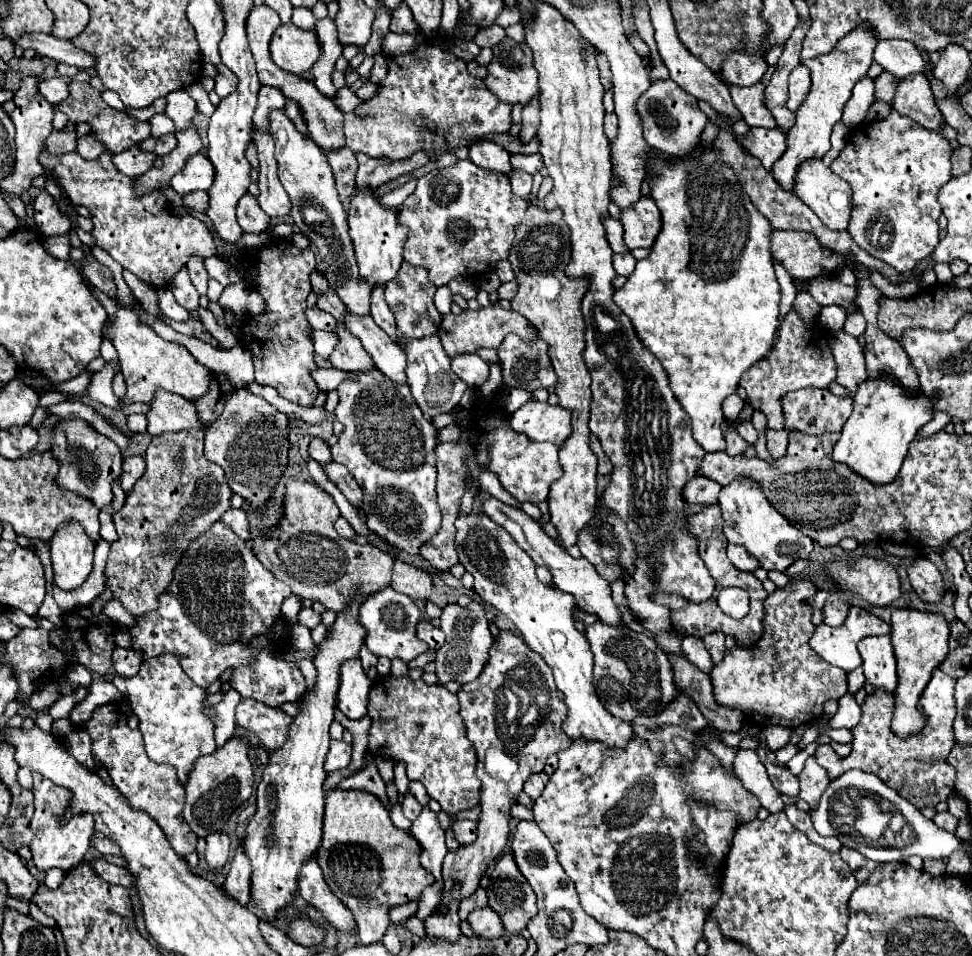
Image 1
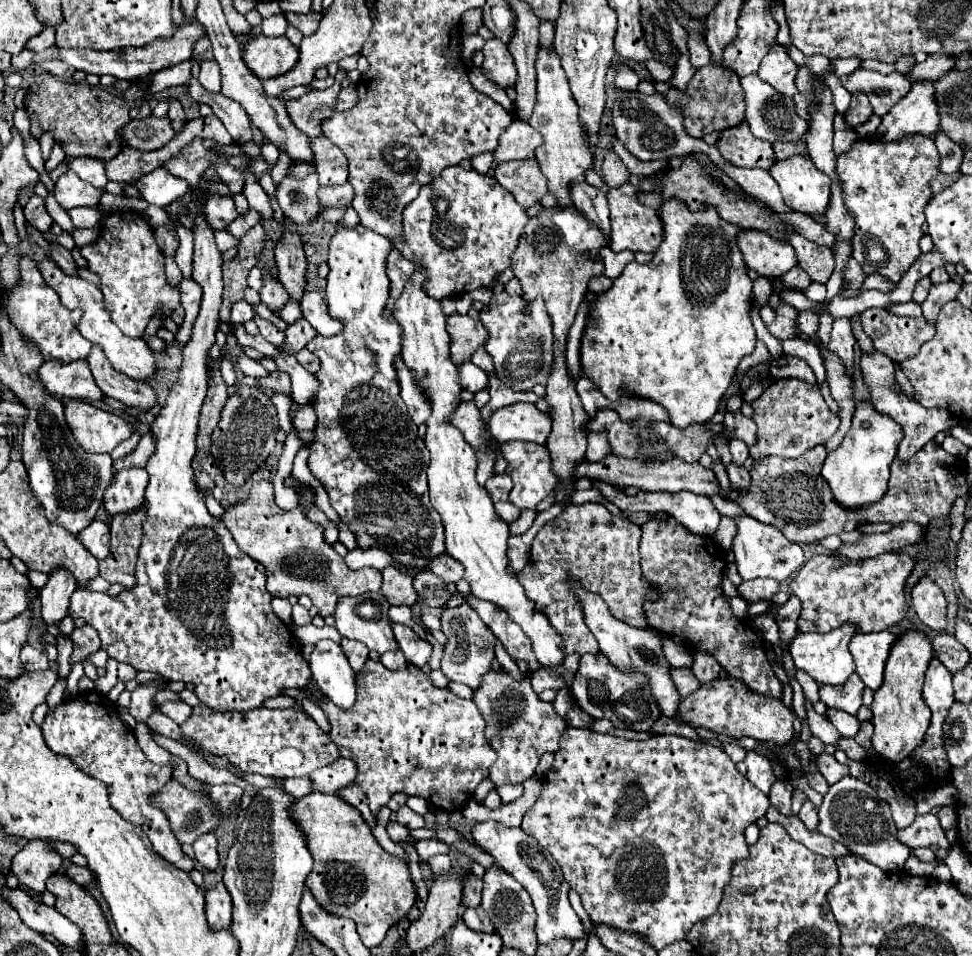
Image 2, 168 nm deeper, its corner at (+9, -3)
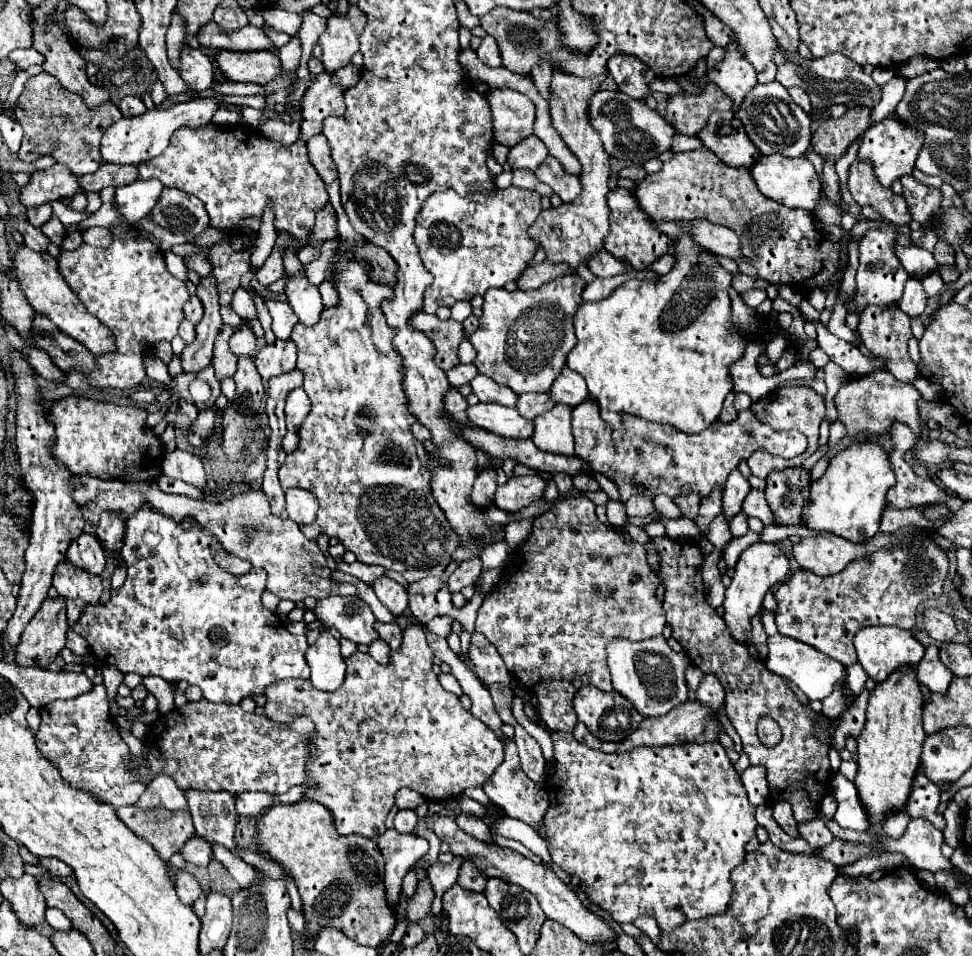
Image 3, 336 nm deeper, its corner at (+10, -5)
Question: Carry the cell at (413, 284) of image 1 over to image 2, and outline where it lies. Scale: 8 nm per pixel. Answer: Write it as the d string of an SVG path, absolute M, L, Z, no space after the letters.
M392 249L388 259L386 259L386 273L388 273L388 279L390 279L390 299L388 299L388 307L386 307L388 313L392 313L394 301L402 295L404 285L410 279L412 271L414 271L412 261L404 259L404 255L400 255L398 251Z

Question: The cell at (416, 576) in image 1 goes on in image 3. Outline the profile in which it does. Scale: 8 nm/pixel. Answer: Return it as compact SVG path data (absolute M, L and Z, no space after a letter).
M379 577L373 583L373 591L379 597L379 601L395 615L399 617L407 607L409 607L409 593L403 585L389 577Z

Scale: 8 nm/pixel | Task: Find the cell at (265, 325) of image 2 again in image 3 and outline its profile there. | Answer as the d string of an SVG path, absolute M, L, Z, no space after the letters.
M239 289L231 301L231 307L233 311L243 317L243 319L259 319L257 317L257 309L255 309L255 303L253 303L253 297L249 295L249 291L245 289Z

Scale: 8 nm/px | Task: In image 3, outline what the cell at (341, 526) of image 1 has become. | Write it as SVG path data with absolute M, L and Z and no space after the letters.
M289 489L285 491L285 499L287 499L289 519L293 519L295 523L305 523L305 525L315 521L315 513L317 513L315 495L311 495L305 489Z

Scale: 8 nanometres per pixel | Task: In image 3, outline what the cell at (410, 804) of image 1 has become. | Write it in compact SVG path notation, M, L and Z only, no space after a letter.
M401 809L401 811L395 815L395 829L397 829L399 833L411 833L411 831L415 831L417 821L419 821L419 817L415 815L415 811L411 811L411 809Z

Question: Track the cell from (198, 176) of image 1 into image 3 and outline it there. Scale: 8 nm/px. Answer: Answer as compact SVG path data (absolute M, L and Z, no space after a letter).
M137 179L131 185L123 185L117 189L115 201L117 201L121 215L129 223L139 223L155 207L163 189L165 187L159 185L159 181L155 181L155 179L147 179L147 181Z

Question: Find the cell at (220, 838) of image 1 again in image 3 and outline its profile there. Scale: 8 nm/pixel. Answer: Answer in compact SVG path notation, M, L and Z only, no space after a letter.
M193 837L191 841L187 841L187 845L183 845L181 853L183 853L185 861L193 863L193 865L207 867L211 861L211 845L207 845L207 841L203 841L201 837Z

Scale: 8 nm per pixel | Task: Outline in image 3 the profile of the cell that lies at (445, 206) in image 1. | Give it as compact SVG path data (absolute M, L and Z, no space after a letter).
M507 187L493 189L493 193L467 193L461 197L455 189L437 191L427 197L415 225L415 243L419 247L419 255L423 265L433 273L433 283L425 293L425 313L435 313L439 305L453 305L457 301L471 301L475 295L485 295L493 287L503 287L507 281L515 281L519 273L527 267L529 259L535 255L537 245L529 239L527 229L541 213L541 197L535 191Z

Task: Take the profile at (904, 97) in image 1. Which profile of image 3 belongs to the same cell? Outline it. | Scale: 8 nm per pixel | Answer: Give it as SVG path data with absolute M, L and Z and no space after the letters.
M779 47L777 55L775 55L775 63L779 63L779 75L777 81L783 87L803 87L807 91L807 95L811 97L811 105L835 105L835 103L857 103L857 105L865 105L869 109L873 109L879 101L881 101L881 85L877 85L873 81L871 75L867 75L863 71L861 65L857 65L855 61L843 57L843 55L827 55L821 59L803 59L799 57L791 57L791 61L787 61L783 57L783 49Z

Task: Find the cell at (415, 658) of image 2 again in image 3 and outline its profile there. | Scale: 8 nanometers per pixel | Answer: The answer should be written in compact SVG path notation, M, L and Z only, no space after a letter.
M377 623L375 629L377 629L377 633L381 635L381 639L389 643L389 647L391 647L393 651L401 649L403 631L401 631L401 627L399 627L397 623Z

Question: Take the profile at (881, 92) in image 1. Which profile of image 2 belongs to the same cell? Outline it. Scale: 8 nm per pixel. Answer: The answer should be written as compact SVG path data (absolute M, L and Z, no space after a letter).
M862 93L852 95L852 103L850 103L850 107L848 107L846 115L844 115L846 125L848 125L850 129L856 129L856 125L868 121L870 115L872 115L872 105L870 105L868 97L862 95Z

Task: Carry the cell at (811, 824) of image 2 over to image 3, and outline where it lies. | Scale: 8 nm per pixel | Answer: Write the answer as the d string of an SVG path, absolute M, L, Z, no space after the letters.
M817 817L817 819L811 819L811 821L801 821L799 823L799 835L803 839L807 839L807 843L815 849L821 849L823 845L831 843L833 841L833 835L831 831L825 827L825 823Z

